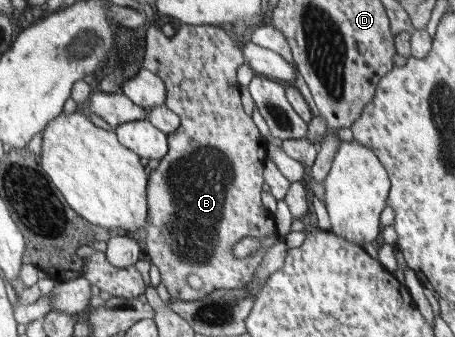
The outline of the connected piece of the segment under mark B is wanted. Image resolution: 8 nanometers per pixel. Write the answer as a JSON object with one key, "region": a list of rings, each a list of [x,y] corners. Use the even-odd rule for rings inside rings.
{"region":[[[181,24],[180,28],[176,30],[176,33],[172,37],[167,37],[160,30],[160,25],[152,25],[146,33],[145,44],[145,56],[143,58],[143,68],[156,73],[157,76],[164,81],[164,85],[167,86],[167,99],[164,102],[167,108],[170,108],[180,118],[179,128],[168,135],[168,154],[160,159],[160,163],[156,169],[151,170],[148,187],[148,204],[149,215],[145,230],[147,230],[147,254],[150,256],[151,262],[157,266],[161,274],[161,283],[163,283],[169,294],[173,299],[179,299],[182,301],[196,301],[204,299],[210,292],[219,289],[234,289],[246,286],[247,283],[252,280],[256,268],[262,263],[265,250],[259,252],[256,250],[254,254],[247,258],[239,260],[233,254],[233,246],[237,244],[242,238],[245,237],[257,237],[263,238],[269,235],[275,234],[275,220],[273,220],[272,212],[269,212],[262,201],[263,188],[263,175],[265,174],[266,166],[265,156],[267,156],[267,144],[265,139],[257,126],[253,124],[251,116],[245,114],[243,106],[241,106],[241,92],[239,92],[239,84],[237,84],[237,68],[243,64],[243,56],[241,56],[241,50],[238,46],[235,46],[235,42],[225,34],[225,30],[221,30],[221,26],[217,25],[202,25],[194,26],[191,24]]]}

